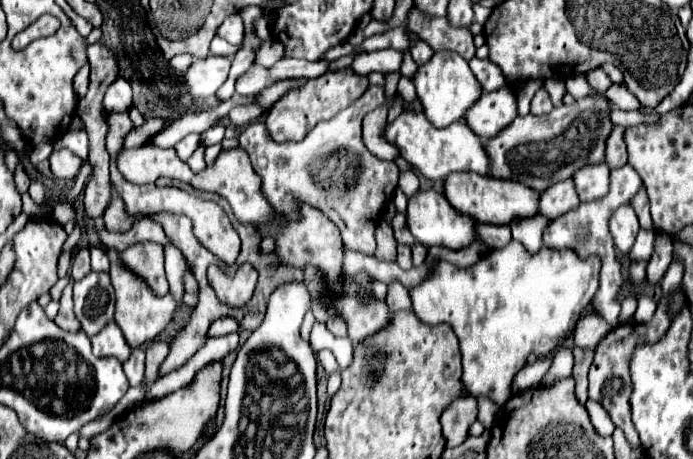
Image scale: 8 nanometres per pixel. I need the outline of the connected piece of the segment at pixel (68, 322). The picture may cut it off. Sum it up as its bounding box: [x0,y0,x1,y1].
[55,279,81,331]

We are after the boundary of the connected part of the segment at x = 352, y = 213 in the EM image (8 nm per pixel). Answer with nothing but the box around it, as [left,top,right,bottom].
[239,85,399,255]

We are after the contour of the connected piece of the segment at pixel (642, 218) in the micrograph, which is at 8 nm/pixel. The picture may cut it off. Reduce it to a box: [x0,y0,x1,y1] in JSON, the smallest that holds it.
[629,187,653,229]

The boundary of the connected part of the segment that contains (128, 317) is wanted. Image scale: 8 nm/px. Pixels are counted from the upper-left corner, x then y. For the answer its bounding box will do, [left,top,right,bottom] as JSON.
[107,249,177,349]

